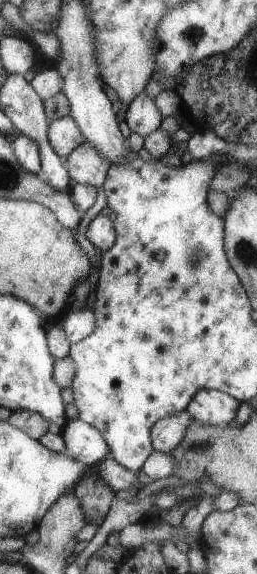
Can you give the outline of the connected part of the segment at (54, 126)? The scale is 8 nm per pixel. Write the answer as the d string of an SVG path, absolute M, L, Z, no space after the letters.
M70 115L49 121L48 140L55 153L63 159L66 159L76 147L85 143L84 135Z

